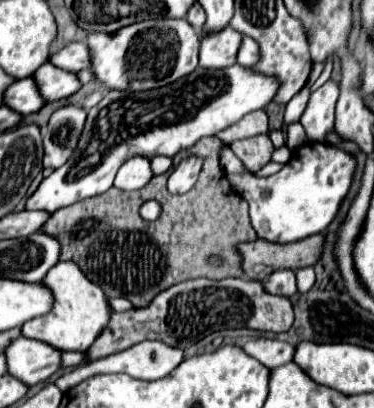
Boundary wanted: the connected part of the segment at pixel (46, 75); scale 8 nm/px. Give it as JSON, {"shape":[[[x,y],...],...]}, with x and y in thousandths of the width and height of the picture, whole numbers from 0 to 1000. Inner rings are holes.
{"shape":[[[120,152],[88,181],[88,196],[99,201],[104,225],[126,250],[152,250],[152,245],[184,240],[217,216],[217,201],[211,201],[206,181],[163,172],[163,167],[142,162],[136,152]]]}

